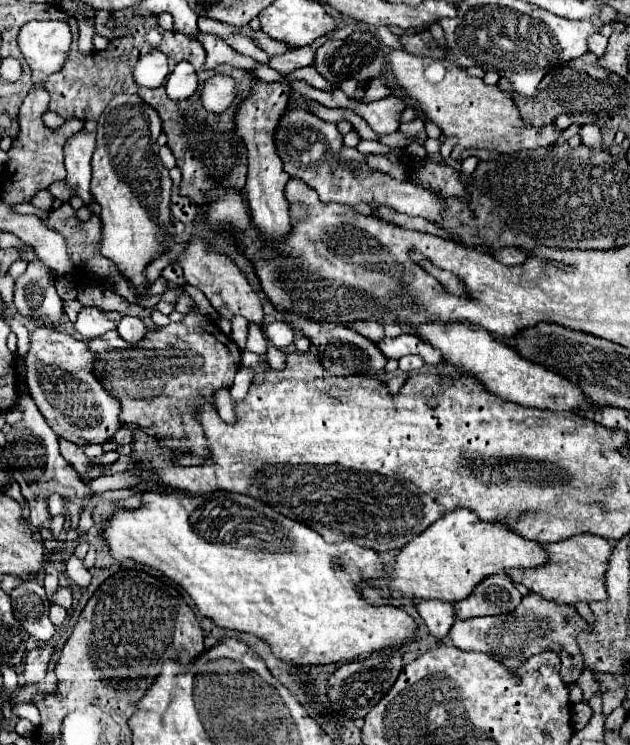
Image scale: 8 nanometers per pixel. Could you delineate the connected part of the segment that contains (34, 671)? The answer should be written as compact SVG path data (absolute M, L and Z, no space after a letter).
M42 644L42 646L34 648L34 650L26 656L26 660L24 660L24 674L22 674L26 684L40 682L40 680L46 676L46 668L48 668L52 650L54 650L54 646Z

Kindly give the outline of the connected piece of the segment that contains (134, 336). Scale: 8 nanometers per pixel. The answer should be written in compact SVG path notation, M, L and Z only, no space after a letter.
M126 316L118 322L118 334L130 342L130 344L136 344L138 340L142 340L147 333L147 327L140 318L134 318L134 316Z

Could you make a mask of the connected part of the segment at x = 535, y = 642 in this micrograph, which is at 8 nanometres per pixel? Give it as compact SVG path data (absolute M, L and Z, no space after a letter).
M530 592L522 600L522 604L512 614L502 616L480 616L480 618L468 618L468 620L454 620L454 628L450 628L450 638L456 648L462 650L478 650L484 654L492 654L492 658L500 660L508 668L518 668L526 658L538 652L568 652L572 658L562 658L562 666L572 666L572 682L576 682L578 672L584 668L582 656L576 644L576 636L580 630L586 630L584 618L566 604L558 604L554 600L544 600L542 596Z

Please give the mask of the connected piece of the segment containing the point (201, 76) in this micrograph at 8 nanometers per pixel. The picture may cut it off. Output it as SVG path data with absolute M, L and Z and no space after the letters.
M162 30L162 44L158 46L158 50L160 52L164 52L166 56L170 56L170 60L168 60L168 64L174 68L180 60L188 60L190 64L196 64L196 72L198 72L198 80L200 80L200 84L206 80L206 76L208 74L212 74L212 72L206 72L204 70L204 62L206 62L206 50L204 50L204 46L194 38L194 36L186 36L186 34L180 34L180 32L174 32L174 30Z

